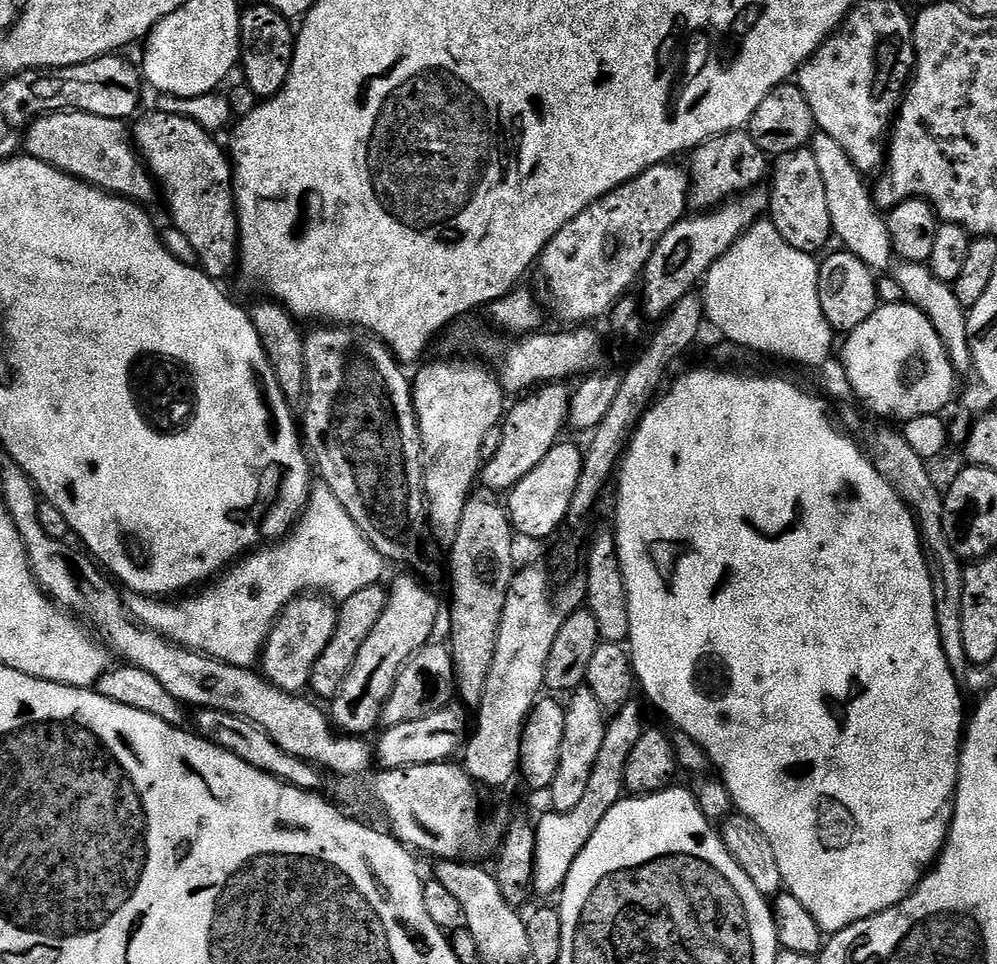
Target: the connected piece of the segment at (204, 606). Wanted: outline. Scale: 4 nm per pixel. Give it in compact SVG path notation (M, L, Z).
M320 482L311 489L310 499L308 501L308 507L304 509L300 514L299 520L296 521L291 532L279 542L273 542L267 546L261 547L259 550L253 550L243 558L236 561L231 565L223 574L215 577L207 586L201 587L195 594L188 594L183 597L184 600L181 604L172 604L171 599L168 598L153 598L151 596L138 596L133 595L131 599L127 601L128 610L132 613L133 617L139 623L143 624L145 628L148 628L152 632L157 632L159 636L164 636L173 644L180 644L184 648L189 648L195 652L201 652L204 656L211 656L213 660L221 660L227 664L233 664L239 668L252 668L253 665L261 659L264 651L264 644L268 640L268 635L272 632L272 625L276 623L277 616L283 608L295 600L297 596L303 596L309 590L315 590L317 593L323 594L325 597L331 598L336 602L343 602L346 598L350 598L350 594L358 594L358 590L366 590L367 584L379 584L382 577L380 577L380 564L382 565L382 558L378 554L378 550L374 547L369 540L364 537L362 530L354 522L354 518L346 512L346 506L342 506L342 502L338 502L337 495L334 494L334 490L330 490L330 486L326 486Z

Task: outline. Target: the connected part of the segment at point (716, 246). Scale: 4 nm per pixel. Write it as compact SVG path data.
M755 187L733 196L711 211L689 215L666 230L658 246L654 246L654 254L650 254L642 273L643 315L645 312L653 322L659 322L671 312L672 307L682 302L682 298L693 295L714 262L718 262L718 258L722 258L722 254L726 254L726 250L730 250L730 246L734 246L734 242L738 242L738 238L742 238L742 234L769 211L769 197L767 187Z

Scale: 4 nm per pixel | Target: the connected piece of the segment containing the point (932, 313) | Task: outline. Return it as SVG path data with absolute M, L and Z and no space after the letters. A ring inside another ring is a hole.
M896 262L892 268L892 276L900 287L900 292L907 303L912 304L918 310L922 310L930 318L931 324L946 346L952 368L958 374L969 373L972 369L972 351L969 346L967 313L962 302L958 302L958 294L954 294L951 284L946 284L934 278L934 274L928 269L927 263L910 264Z

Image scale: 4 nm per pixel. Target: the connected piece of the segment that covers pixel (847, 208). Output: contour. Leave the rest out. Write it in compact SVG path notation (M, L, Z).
M817 131L812 137L810 149L818 162L818 171L826 188L826 203L829 206L830 222L835 239L840 239L843 251L854 254L866 262L866 266L877 274L883 274L894 261L892 243L888 233L888 221L876 207L873 189L867 184L865 173L860 172L854 162L830 138L830 134Z

